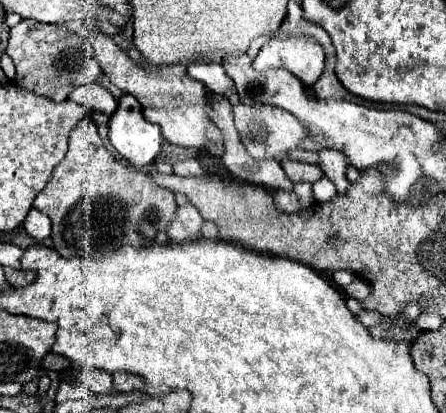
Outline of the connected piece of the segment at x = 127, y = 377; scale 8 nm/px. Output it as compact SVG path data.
M113 373L113 391L115 393L133 393L143 387L143 379L131 373Z

